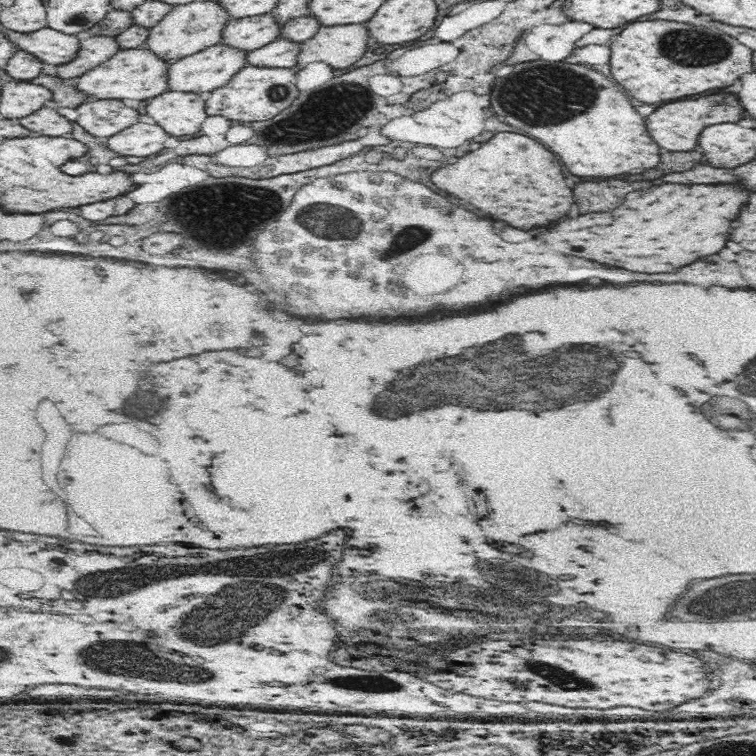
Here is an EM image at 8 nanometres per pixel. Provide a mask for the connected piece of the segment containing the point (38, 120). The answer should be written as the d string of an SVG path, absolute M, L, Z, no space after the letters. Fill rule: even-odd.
M44 106L21 118L20 124L34 130L38 135L62 136L72 132L74 121L70 121L66 116L58 114L57 109L54 110L54 108Z

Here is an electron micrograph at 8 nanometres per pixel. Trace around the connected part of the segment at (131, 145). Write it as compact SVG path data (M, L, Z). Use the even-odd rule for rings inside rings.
M138 121L110 136L108 145L120 155L147 157L167 151L166 140L170 135L172 134L157 122L147 124Z

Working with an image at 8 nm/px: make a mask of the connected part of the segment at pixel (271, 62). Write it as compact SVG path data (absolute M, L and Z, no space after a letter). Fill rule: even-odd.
M284 36L249 52L249 64L252 66L296 67L303 49L303 42Z

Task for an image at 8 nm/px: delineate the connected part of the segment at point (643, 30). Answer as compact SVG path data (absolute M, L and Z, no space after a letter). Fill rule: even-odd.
M660 20L632 22L628 24L612 42L612 76L628 90L630 96L634 96L640 102L646 104L658 104L664 100L676 100L692 94L702 94L706 90L714 88L726 88L732 86L744 72L752 72L752 50L744 44L740 44L736 38L728 34L714 32L714 64L704 58L706 54L706 26L678 22L677 20Z

